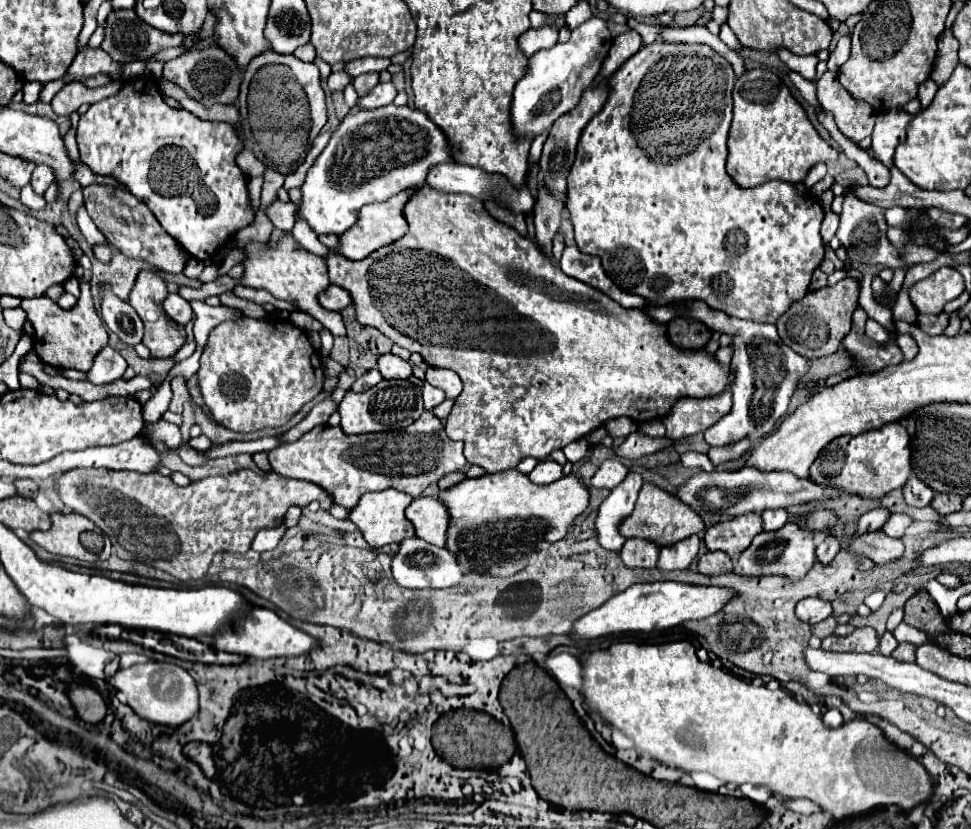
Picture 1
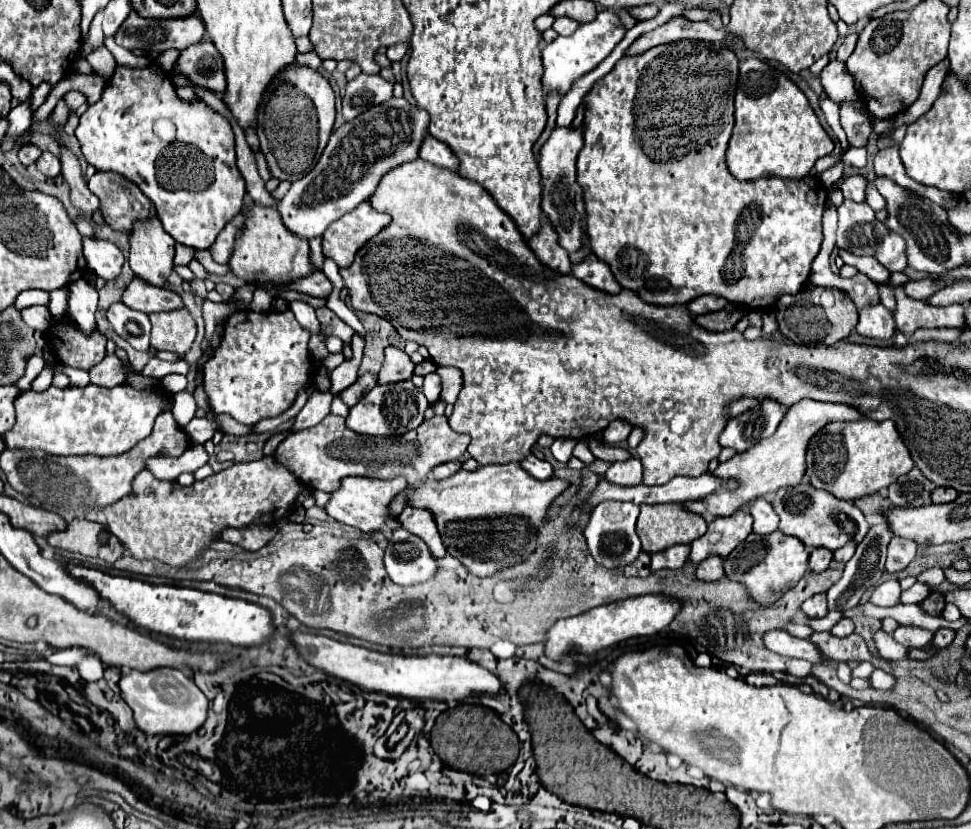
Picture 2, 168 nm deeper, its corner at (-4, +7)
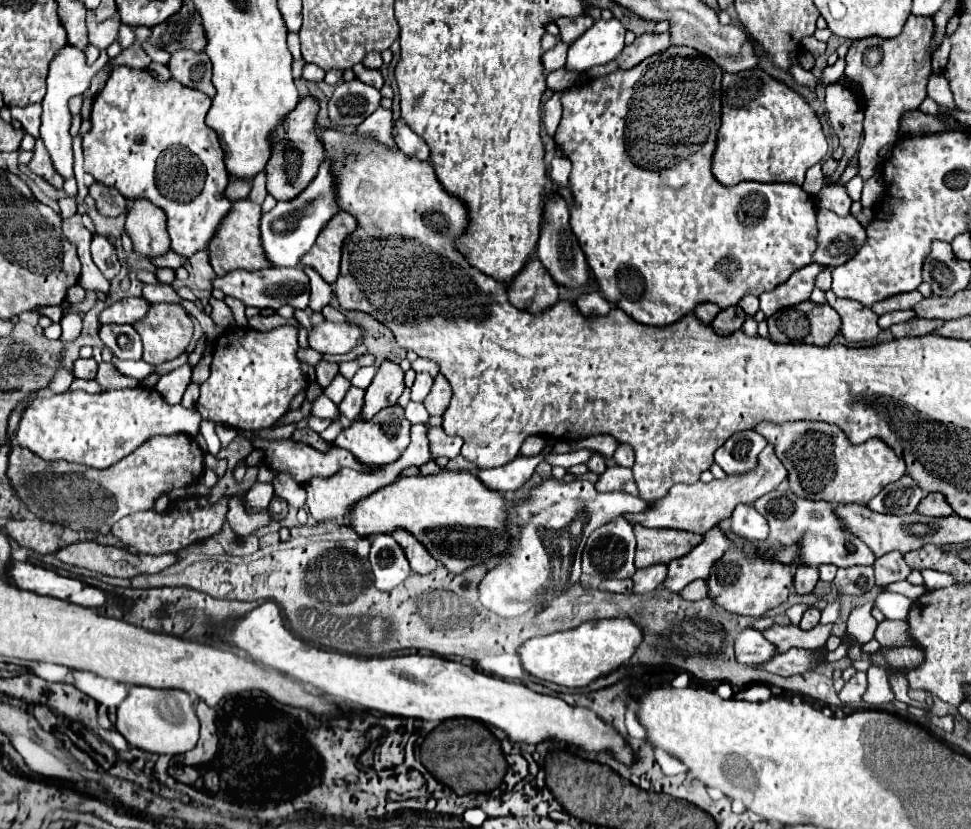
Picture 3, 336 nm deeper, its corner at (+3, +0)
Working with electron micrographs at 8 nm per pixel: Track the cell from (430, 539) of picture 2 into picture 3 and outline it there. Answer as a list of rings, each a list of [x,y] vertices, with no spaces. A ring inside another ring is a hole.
[[[396,529],[392,533],[392,537],[402,545],[408,561],[410,561],[410,567],[412,571],[416,573],[430,573],[436,569],[438,561],[426,551],[426,547],[422,547],[422,543],[412,535],[412,533],[404,533],[404,529]]]

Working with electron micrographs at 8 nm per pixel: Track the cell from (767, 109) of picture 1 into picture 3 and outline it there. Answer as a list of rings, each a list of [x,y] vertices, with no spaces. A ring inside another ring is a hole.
[[[748,69],[740,73],[724,73],[722,79],[722,127],[718,131],[718,145],[712,161],[714,177],[726,185],[738,185],[742,181],[760,181],[760,183],[804,183],[804,173],[808,167],[820,163],[826,155],[826,137],[822,125],[812,111],[812,107],[784,83],[772,79],[762,69]]]

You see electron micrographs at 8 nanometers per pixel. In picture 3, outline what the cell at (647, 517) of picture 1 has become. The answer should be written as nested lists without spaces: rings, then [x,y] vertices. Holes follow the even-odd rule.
[[[634,525],[636,533],[636,567],[650,567],[656,563],[670,563],[676,557],[690,553],[700,541],[702,535],[690,531],[674,529],[646,529]]]

